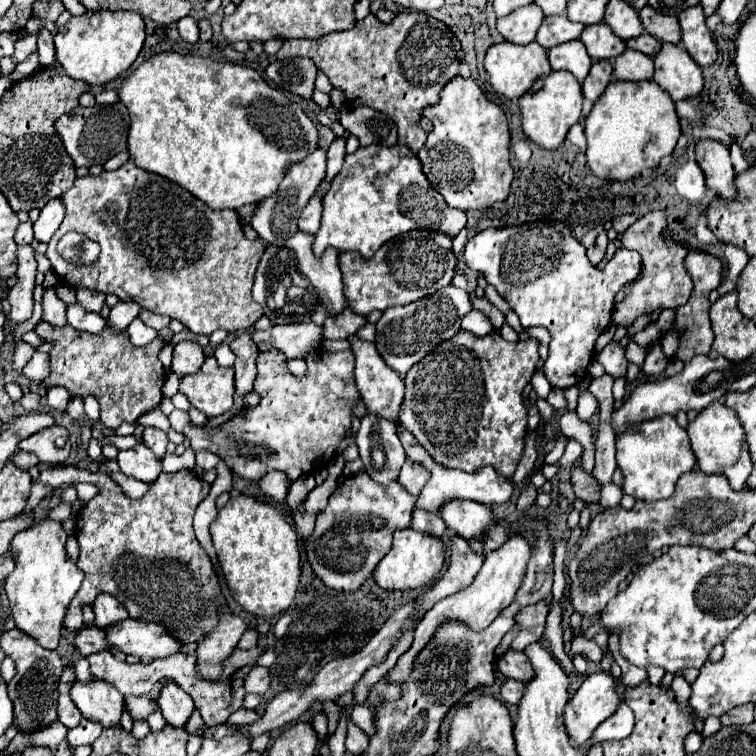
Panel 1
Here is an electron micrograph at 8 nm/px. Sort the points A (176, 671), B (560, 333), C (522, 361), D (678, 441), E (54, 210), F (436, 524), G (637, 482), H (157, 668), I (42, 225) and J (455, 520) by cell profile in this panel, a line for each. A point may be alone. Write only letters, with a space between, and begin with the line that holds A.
A H
B
C
D G
E I
F
J

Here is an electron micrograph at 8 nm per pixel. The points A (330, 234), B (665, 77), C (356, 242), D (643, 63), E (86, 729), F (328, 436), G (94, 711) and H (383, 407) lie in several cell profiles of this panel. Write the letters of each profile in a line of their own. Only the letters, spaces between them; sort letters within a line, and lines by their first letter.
A C
B
D
E
F
G
H

